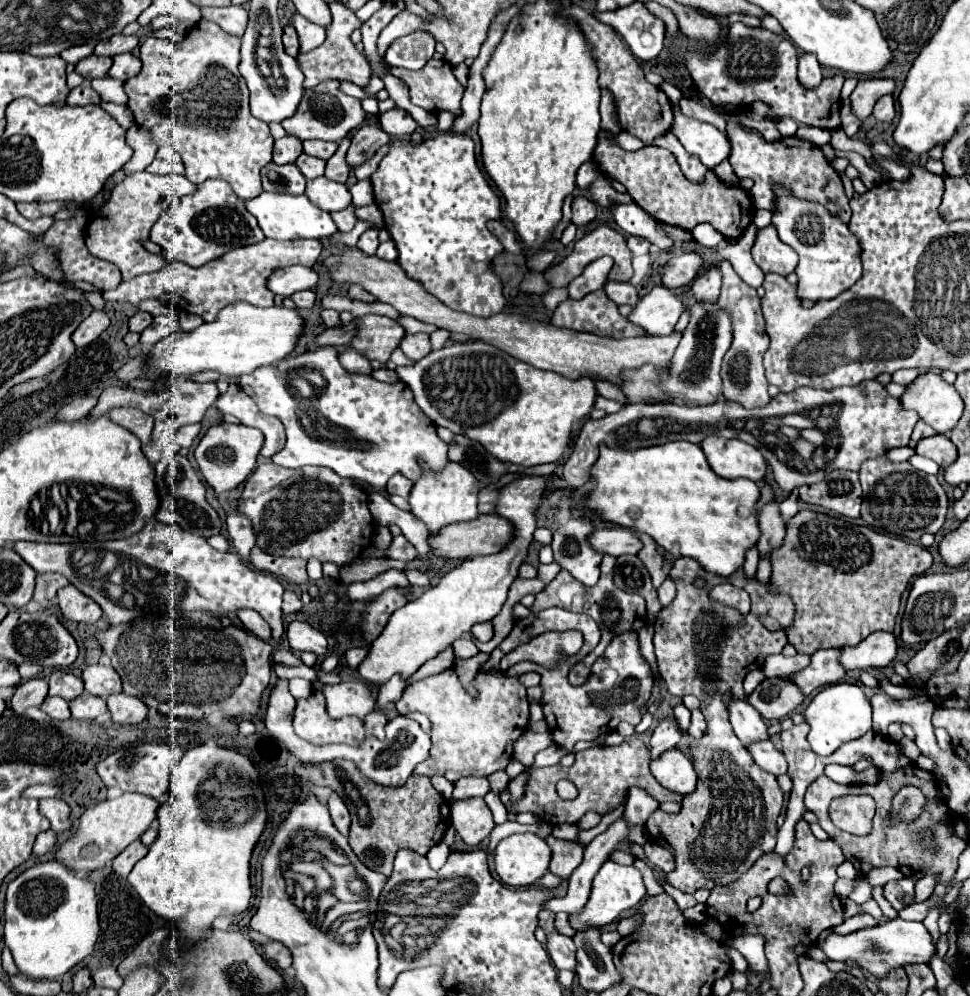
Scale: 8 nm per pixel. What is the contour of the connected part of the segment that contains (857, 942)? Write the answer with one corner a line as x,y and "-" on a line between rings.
899,917
887,921
887,923
879,925
879,927
859,929
859,931
855,931
851,935
831,933
831,935
827,935
825,941
821,941
819,947
833,961
855,959
859,963
859,967
863,967
865,971
873,973
879,979
883,979
889,969
901,967
905,963
929,963
931,957
935,957
935,953
937,953
933,937
931,937
931,933
927,931
927,927
923,923
903,921

